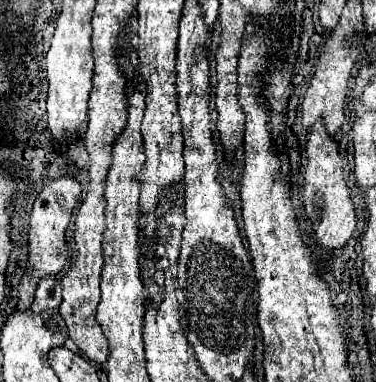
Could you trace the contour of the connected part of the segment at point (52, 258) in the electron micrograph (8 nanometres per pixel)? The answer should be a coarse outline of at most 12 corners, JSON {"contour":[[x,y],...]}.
{"contour":[[58,177],[40,191],[30,217],[28,267],[18,311],[32,305],[42,277],[68,257],[64,233],[80,183]]}

